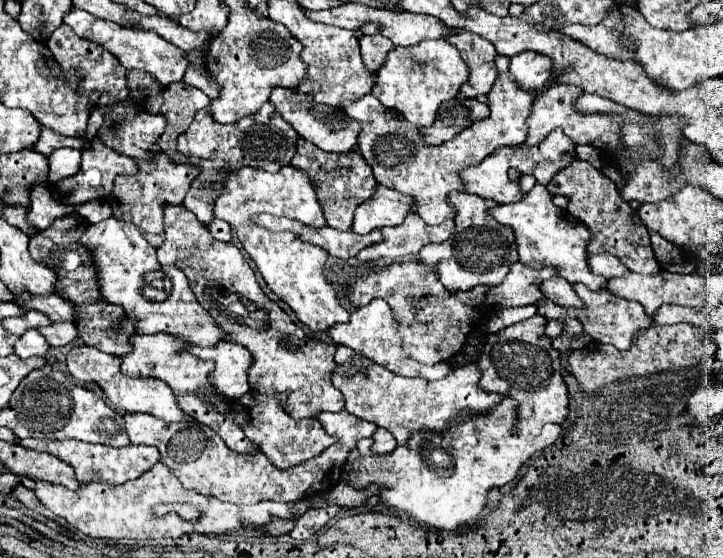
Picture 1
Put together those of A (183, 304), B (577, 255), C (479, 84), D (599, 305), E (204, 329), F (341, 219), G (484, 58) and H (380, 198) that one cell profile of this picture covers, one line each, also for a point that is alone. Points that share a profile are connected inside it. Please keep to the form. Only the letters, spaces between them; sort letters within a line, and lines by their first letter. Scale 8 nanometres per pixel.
A E
B
C G
D
F
H

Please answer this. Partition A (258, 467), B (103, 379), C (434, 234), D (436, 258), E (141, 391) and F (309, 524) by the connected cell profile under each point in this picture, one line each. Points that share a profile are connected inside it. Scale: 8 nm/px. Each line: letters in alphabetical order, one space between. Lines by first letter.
A
B E
C
D
F

